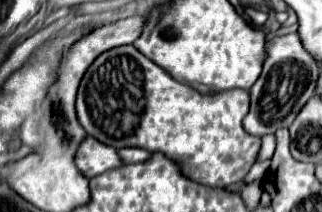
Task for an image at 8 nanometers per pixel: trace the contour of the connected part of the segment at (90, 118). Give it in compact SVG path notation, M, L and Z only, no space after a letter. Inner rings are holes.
M132 44L118 46L100 54L86 70L76 100L78 120L88 132L88 136L114 148L134 146L148 152L162 152L166 158L178 164L180 172L188 180L210 188L230 188L232 184L240 182L256 160L256 154L260 150L260 138L250 138L250 134L242 130L242 118L246 116L248 106L250 96L246 90L200 94L188 84L174 80L158 64L150 62L150 58L140 54Z

